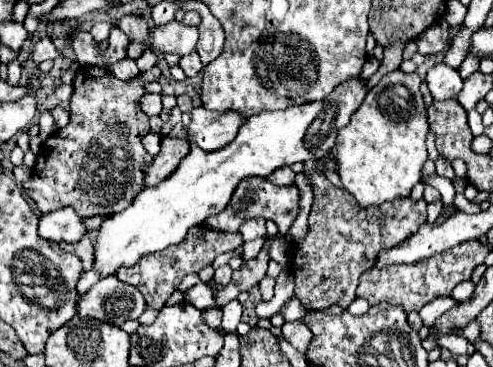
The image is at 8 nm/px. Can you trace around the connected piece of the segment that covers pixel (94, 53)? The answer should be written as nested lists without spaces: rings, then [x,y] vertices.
[[[114,28],[112,44],[104,52],[98,48],[98,44],[90,36],[90,32],[76,32],[74,40],[72,40],[76,60],[82,68],[86,68],[86,66],[108,68],[108,66],[116,64],[118,60],[122,60],[126,56],[126,44],[128,44],[128,38],[120,32],[120,28]]]

